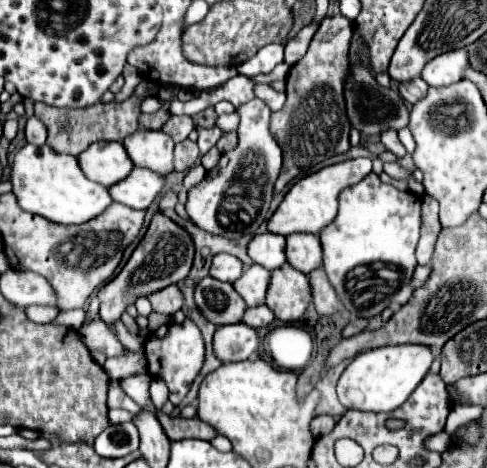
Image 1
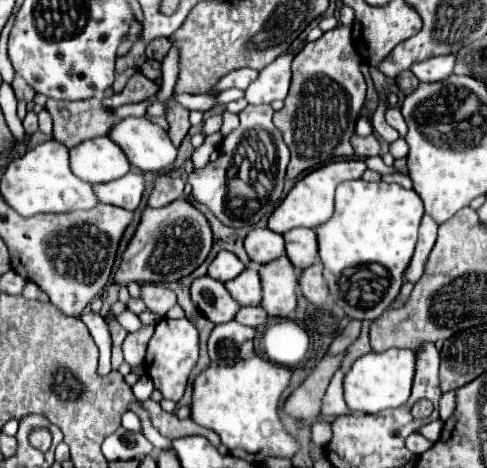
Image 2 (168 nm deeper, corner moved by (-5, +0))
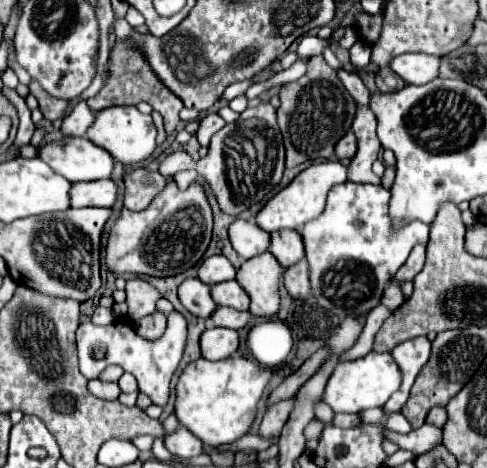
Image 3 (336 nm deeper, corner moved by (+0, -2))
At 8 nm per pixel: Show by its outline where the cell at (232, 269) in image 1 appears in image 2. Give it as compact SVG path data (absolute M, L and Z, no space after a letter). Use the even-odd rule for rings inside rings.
M221 250L221 252L215 256L215 260L211 262L211 266L209 266L209 270L207 270L207 276L215 278L215 280L219 280L219 282L227 282L227 280L239 276L239 274L243 272L243 268L245 268L243 262L241 262L233 252Z

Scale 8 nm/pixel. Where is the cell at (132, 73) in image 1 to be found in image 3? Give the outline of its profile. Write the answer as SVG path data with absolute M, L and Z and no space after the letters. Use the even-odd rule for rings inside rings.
M116 42L116 46L110 52L110 60L108 60L108 80L106 80L104 88L94 98L88 98L86 102L88 102L90 110L100 112L110 106L124 106L124 104L136 106L142 100L148 102L154 110L158 110L162 114L166 134L176 132L176 128L180 124L178 112L184 108L184 104L174 94L170 94L170 90L166 90L162 86L162 82L158 82L158 78L154 78L154 74L150 74L150 66L146 66L146 60L136 50L132 50L130 46L122 46L122 42Z

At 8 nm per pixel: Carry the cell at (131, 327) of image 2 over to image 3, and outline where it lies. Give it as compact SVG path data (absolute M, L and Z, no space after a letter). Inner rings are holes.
M98 306L94 312L92 312L92 318L90 318L94 324L110 324L110 322L114 322L116 320L116 314L114 314L114 310L112 308L104 308L102 310L102 306Z

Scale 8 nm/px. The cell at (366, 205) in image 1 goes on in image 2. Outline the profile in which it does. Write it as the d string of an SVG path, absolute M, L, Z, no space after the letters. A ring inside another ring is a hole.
M361 178L339 184L335 214L315 228L315 234L329 292L349 318L377 320L397 298L403 272L417 244L421 218L423 202L415 190L387 182L365 182Z

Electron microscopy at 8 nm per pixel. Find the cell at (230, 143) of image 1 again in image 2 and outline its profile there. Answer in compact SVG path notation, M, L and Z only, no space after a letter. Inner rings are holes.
M223 112L223 126L221 126L221 134L227 136L233 128L239 126L239 116L237 114L231 114L231 112Z

